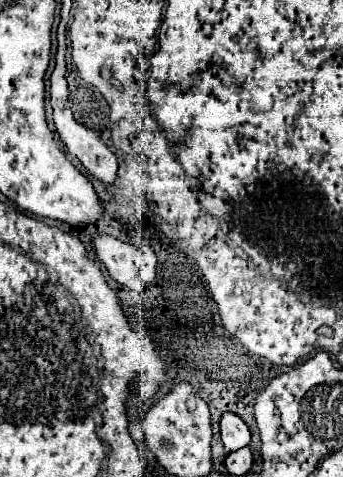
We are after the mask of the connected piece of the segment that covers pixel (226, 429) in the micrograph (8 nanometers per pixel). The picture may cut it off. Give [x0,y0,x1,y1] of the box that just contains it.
[219,411,251,453]

